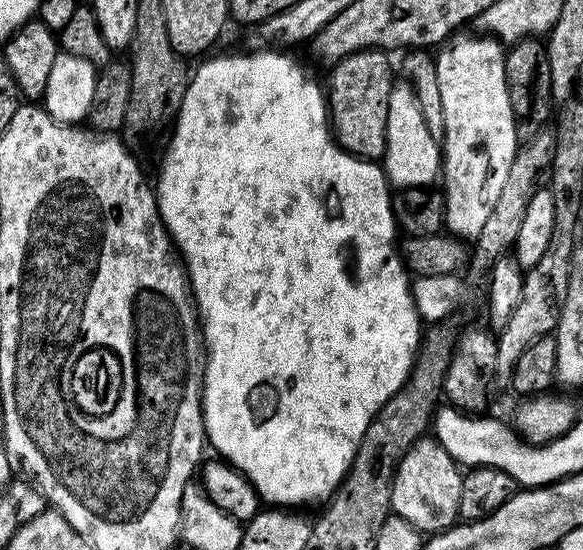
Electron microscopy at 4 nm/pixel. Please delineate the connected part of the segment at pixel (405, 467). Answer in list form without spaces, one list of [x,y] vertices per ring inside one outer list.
[[[431,436],[412,442],[392,474],[391,512],[409,521],[421,534],[442,533],[457,524],[462,499],[461,466]]]

